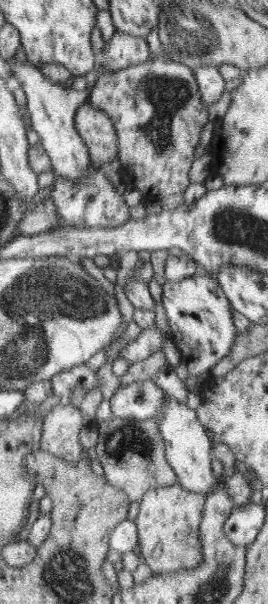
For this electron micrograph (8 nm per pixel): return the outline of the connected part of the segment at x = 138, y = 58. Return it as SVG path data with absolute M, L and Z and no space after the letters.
M115 32L106 43L101 61L101 72L115 72L150 59L151 48L146 37Z

